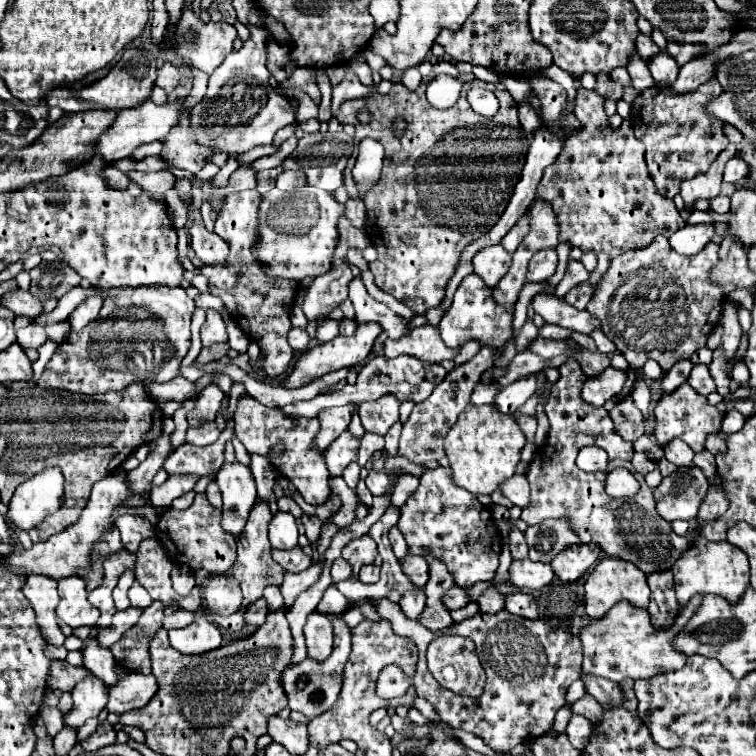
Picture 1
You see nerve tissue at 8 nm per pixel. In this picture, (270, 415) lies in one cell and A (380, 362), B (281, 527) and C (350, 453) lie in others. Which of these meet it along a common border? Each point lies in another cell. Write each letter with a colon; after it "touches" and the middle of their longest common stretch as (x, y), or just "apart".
A: touches (297, 417)
B: apart
C: touches (326, 464)

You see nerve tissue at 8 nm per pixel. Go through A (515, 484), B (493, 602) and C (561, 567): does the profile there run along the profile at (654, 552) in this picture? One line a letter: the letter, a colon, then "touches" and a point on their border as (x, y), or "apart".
A: touches (529, 491)
B: apart
C: touches (592, 543)

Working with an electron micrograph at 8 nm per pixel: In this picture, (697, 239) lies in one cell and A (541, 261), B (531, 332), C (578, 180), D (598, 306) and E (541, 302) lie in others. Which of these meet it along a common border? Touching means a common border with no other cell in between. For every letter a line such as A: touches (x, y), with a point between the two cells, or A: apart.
A: apart
B: apart
C: touches (677, 231)
D: touches (682, 254)
E: apart

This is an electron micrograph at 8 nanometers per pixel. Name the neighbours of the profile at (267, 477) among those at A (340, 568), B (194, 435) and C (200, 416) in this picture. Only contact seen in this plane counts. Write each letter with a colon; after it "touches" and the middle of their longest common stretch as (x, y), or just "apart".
A: apart
B: apart
C: apart

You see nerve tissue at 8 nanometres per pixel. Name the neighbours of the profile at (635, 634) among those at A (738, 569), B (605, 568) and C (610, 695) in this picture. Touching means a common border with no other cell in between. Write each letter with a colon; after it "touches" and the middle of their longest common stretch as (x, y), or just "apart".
A: touches (691, 599)
B: touches (617, 603)
C: touches (599, 676)

